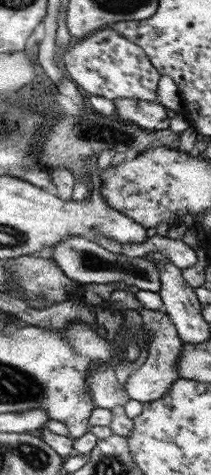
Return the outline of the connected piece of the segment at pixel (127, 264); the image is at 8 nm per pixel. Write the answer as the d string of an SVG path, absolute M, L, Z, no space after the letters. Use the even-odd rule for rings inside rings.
M69 236L65 240L61 240L59 244L46 249L46 251L41 251L38 255L53 259L54 264L63 271L66 277L69 277L70 281L75 281L84 286L88 283L123 282L128 287L135 285L140 290L145 289L145 291L160 293L162 284L160 282L161 273L151 258L145 258L145 256L135 258L125 254L115 254L83 236Z

